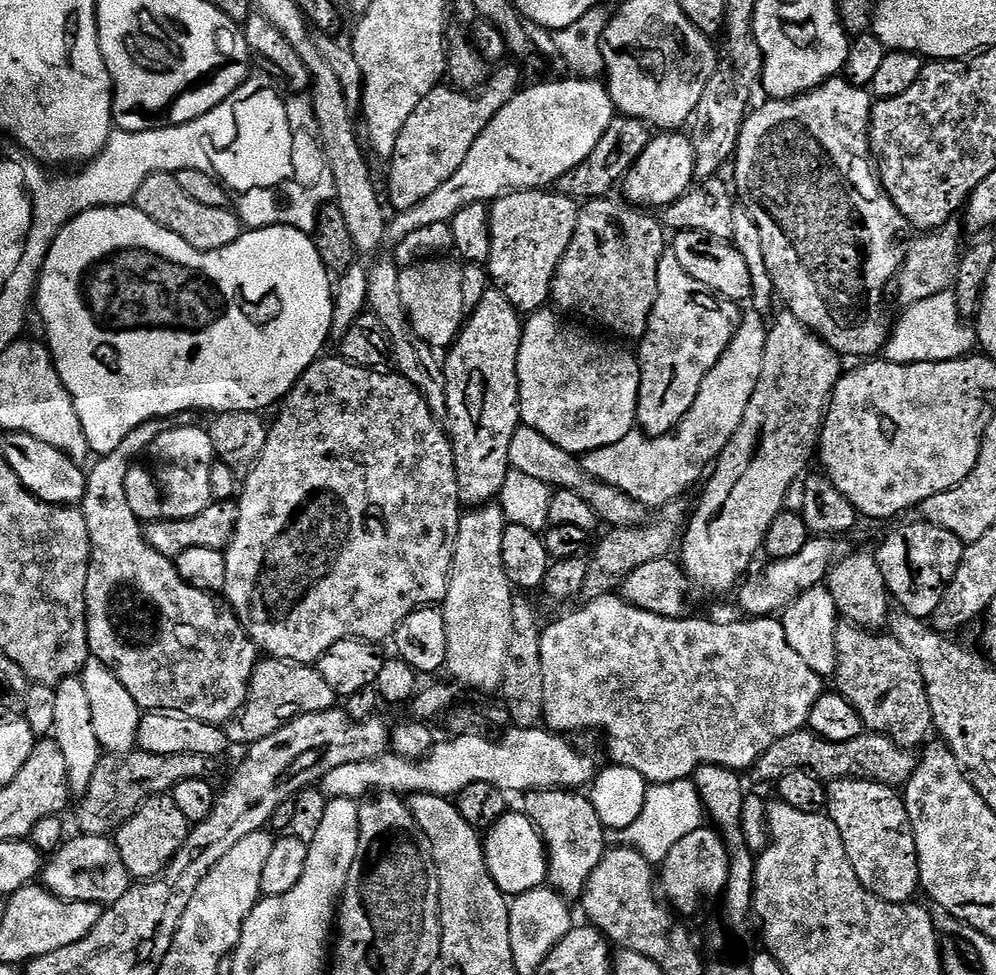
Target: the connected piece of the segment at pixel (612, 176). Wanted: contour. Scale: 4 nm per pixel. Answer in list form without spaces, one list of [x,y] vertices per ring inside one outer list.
[[[621,115],[612,121],[610,127],[602,134],[601,141],[594,146],[590,156],[569,173],[562,174],[558,181],[558,190],[564,196],[571,196],[577,202],[598,200],[609,195],[612,187],[619,185],[624,176],[642,158],[642,150],[652,141],[653,133],[643,120]]]

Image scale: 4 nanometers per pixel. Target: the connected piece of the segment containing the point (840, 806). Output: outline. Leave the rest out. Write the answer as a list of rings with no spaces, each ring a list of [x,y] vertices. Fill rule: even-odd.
[[[834,780],[827,785],[828,802],[826,815],[838,826],[842,842],[846,842],[846,854],[858,882],[878,898],[891,904],[906,904],[913,899],[915,892],[921,891],[920,871],[916,857],[914,830],[910,826],[908,811],[904,805],[903,795],[895,787],[880,784],[876,780]]]

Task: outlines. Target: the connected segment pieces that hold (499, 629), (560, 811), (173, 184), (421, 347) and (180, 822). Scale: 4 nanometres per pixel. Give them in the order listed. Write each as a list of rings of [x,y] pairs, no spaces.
[[[493,502],[483,508],[465,511],[456,535],[448,593],[442,602],[448,631],[446,672],[457,685],[492,692],[504,683],[506,646],[512,636],[514,585],[502,564],[504,510]]]
[[[539,788],[522,796],[522,811],[532,819],[532,825],[540,832],[544,849],[548,852],[547,883],[569,902],[579,901],[583,897],[586,882],[590,882],[594,866],[602,862],[606,851],[606,829],[598,818],[598,810],[594,810],[587,795],[580,795],[584,794],[566,788]]]
[[[155,172],[138,186],[138,194],[134,206],[146,218],[158,222],[166,230],[178,234],[194,250],[209,252],[210,250],[222,250],[233,244],[242,234],[242,220],[235,211],[218,206],[202,206],[202,202],[194,202],[194,198],[188,197],[182,186],[178,186],[178,178],[170,172]]]
[[[395,259],[380,260],[374,263],[368,270],[368,308],[371,315],[382,322],[388,331],[388,339],[392,345],[391,359],[396,360],[395,371],[405,376],[421,394],[424,399],[432,405],[433,409],[440,410],[445,407],[444,395],[446,394],[446,374],[441,357],[437,349],[426,343],[422,338],[416,336],[412,329],[411,318],[408,316],[407,308],[403,305],[399,276],[401,267]]]
[[[171,794],[147,800],[114,833],[118,854],[122,854],[122,862],[126,862],[129,877],[136,882],[147,882],[160,876],[164,872],[164,867],[174,858],[176,851],[186,842],[189,831],[190,825],[186,814],[178,810],[178,802],[174,802]]]

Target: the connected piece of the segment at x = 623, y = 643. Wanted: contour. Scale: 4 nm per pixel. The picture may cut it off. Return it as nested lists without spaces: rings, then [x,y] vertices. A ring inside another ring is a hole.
[[[609,594],[597,600],[587,601],[577,612],[568,612],[561,620],[545,627],[540,633],[542,638],[542,690],[544,691],[543,723],[553,732],[573,734],[572,732],[596,732],[601,728],[608,739],[608,760],[614,764],[630,766],[630,770],[638,770],[649,785],[669,784],[679,780],[695,777],[696,771],[704,764],[717,764],[733,770],[748,770],[755,764],[778,738],[786,738],[786,734],[801,731],[810,718],[810,710],[814,702],[825,691],[825,681],[786,642],[786,630],[779,619],[770,616],[759,618],[739,618],[733,624],[719,624],[716,620],[692,620],[685,618],[675,620],[658,614],[650,614],[650,610],[642,610],[624,599],[620,594]]]

